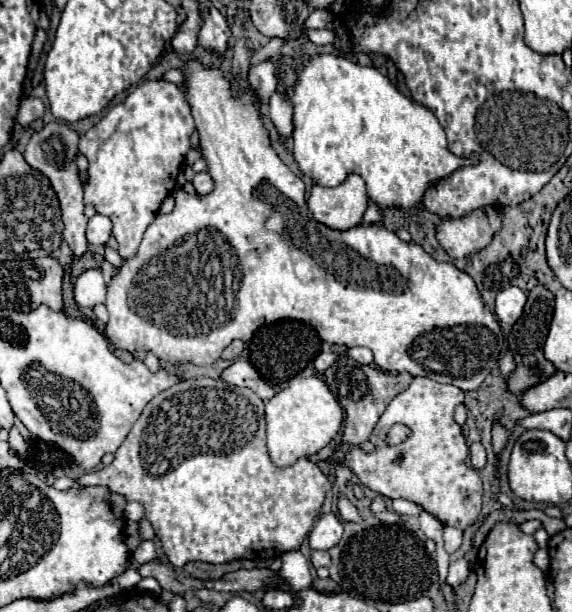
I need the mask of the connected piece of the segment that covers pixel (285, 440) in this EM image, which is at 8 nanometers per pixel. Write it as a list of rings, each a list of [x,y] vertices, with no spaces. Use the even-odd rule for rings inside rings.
[[[318,376],[290,380],[290,386],[282,388],[266,402],[266,436],[272,464],[278,468],[288,468],[302,456],[310,458],[318,454],[338,434],[342,420],[342,408],[324,380]]]

